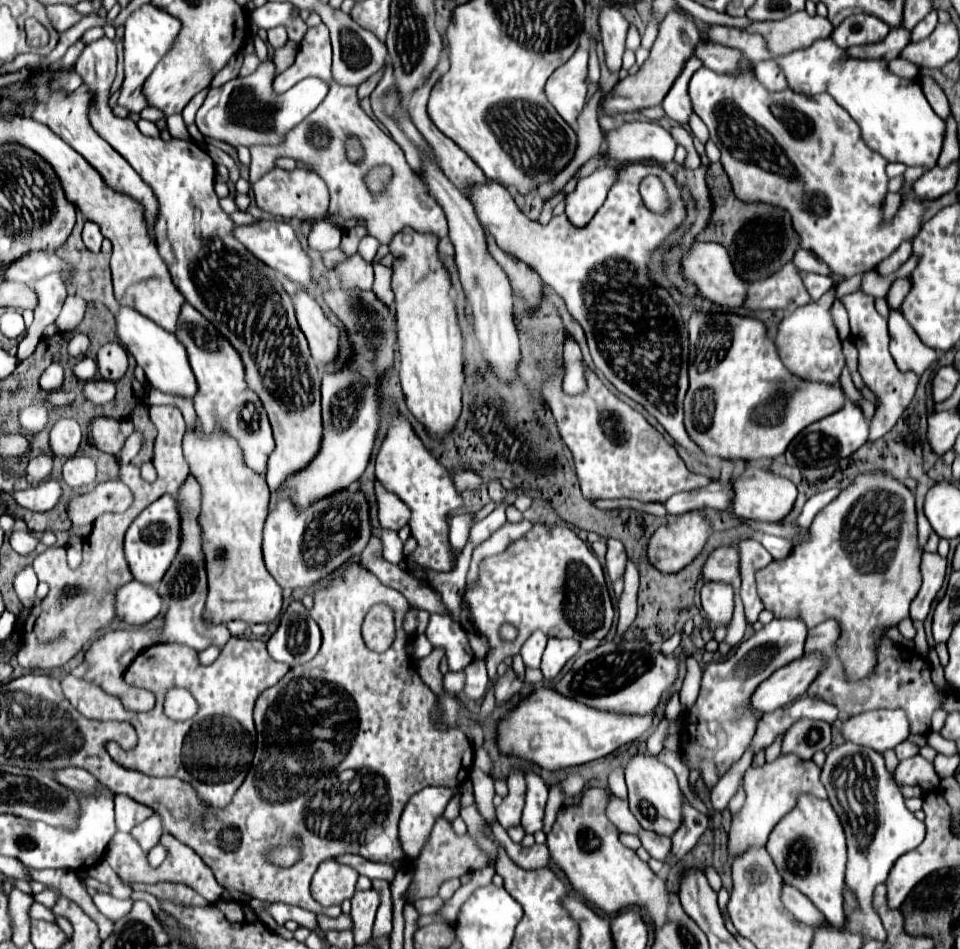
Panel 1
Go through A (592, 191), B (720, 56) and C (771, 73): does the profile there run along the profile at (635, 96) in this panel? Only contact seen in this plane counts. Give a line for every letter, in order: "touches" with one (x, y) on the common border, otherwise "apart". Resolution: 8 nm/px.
A: apart
B: touches (696, 45)
C: apart

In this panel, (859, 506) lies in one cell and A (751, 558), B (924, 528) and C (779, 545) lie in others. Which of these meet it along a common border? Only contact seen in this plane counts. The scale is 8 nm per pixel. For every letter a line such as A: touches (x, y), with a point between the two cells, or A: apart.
A: touches (756, 584)
B: touches (916, 535)
C: touches (786, 555)

